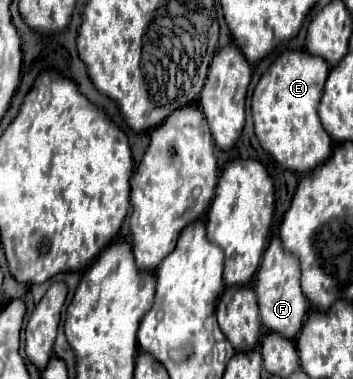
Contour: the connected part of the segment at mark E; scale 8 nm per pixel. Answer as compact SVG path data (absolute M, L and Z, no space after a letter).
M282 52L260 78L252 96L252 118L260 146L284 168L308 174L322 166L332 154L332 138L318 116L328 64L308 52Z

